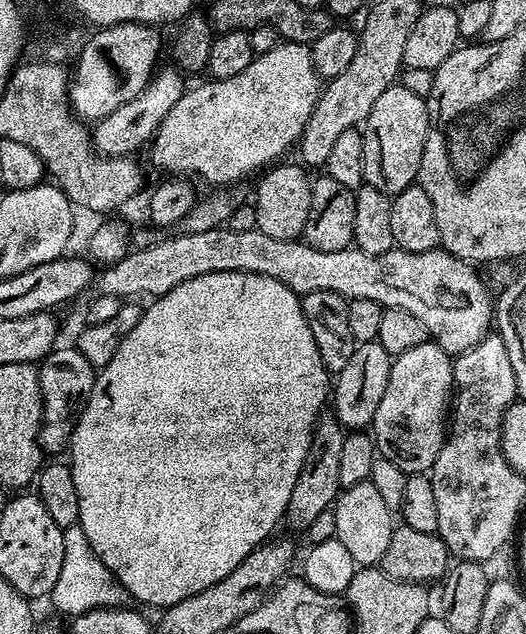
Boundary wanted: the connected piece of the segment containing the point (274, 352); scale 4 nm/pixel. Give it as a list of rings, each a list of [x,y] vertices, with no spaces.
[[[209,272],[205,276],[193,276],[193,280],[185,280],[185,284],[177,284],[177,288],[173,288],[167,294],[158,295],[152,302],[155,303],[148,310],[144,309],[140,313],[134,328],[128,334],[123,335],[117,352],[113,352],[113,360],[109,360],[109,364],[102,366],[96,373],[93,392],[89,396],[86,406],[83,407],[83,411],[79,413],[75,429],[71,432],[69,465],[73,472],[73,484],[77,484],[77,504],[81,504],[78,526],[85,532],[85,536],[89,540],[93,552],[97,552],[101,564],[105,564],[105,568],[109,568],[109,572],[113,572],[113,576],[123,585],[123,589],[132,599],[136,598],[137,601],[144,602],[147,606],[166,608],[197,592],[205,592],[205,588],[217,584],[217,580],[225,580],[225,576],[229,576],[229,572],[233,572],[233,568],[237,568],[237,564],[244,562],[253,553],[256,546],[262,546],[274,535],[271,533],[274,532],[275,525],[282,518],[284,521],[289,496],[293,496],[297,476],[301,476],[303,465],[311,453],[311,437],[315,435],[315,426],[319,422],[319,415],[324,413],[326,406],[323,405],[326,402],[328,405],[329,402],[329,375],[321,360],[321,352],[317,352],[317,340],[313,340],[313,332],[309,332],[309,324],[305,320],[300,295],[293,293],[285,284],[281,284],[281,280],[273,280],[273,276],[261,276],[253,272]]]

